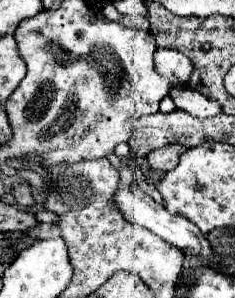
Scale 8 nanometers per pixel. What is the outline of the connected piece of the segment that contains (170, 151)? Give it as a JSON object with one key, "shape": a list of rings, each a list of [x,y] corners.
{"shape":[[[165,145],[161,149],[155,149],[149,157],[147,157],[147,163],[149,167],[153,169],[165,169],[165,171],[171,171],[175,169],[175,165],[179,163],[179,157],[187,151],[185,145]]]}

